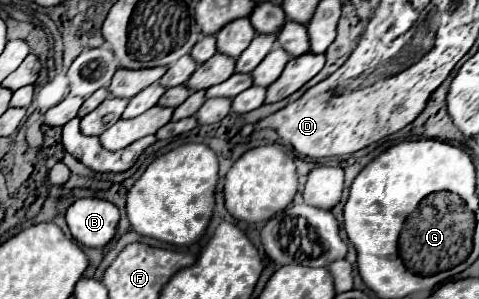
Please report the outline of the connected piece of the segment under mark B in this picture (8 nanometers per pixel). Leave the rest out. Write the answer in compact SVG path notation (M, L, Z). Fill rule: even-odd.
M80 198L66 212L68 228L78 244L100 248L106 246L118 228L118 208L102 198Z

